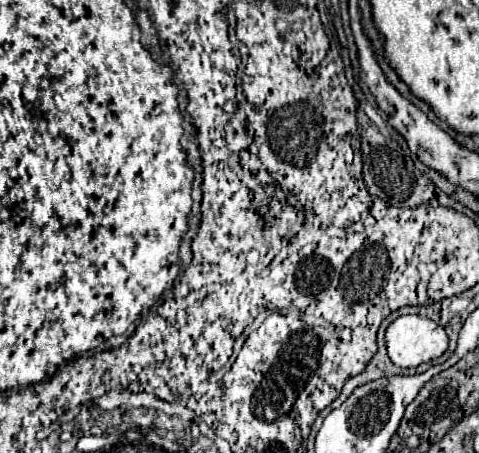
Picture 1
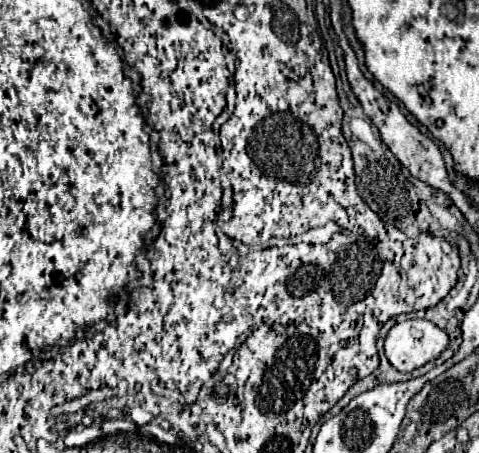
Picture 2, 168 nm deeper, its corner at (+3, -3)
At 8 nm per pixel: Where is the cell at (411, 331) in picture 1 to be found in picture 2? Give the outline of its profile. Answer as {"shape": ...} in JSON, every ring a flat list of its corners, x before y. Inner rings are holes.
{"shape":[[419,318,395,324,385,338,385,354,399,372,413,372,429,360,435,360,447,346,447,332]]}

